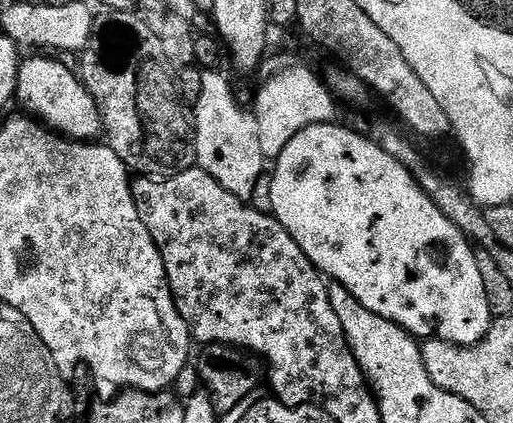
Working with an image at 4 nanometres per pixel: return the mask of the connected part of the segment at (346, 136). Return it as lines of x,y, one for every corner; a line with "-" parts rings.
340,123
330,125
314,125
305,127
293,139
289,139
289,147
281,151
281,155
274,162
275,174
269,177
271,183
271,198
273,207
271,213
279,220
281,227
293,235
297,247
305,251
305,255
315,264
316,269
323,274
324,278
330,279
336,285
345,286
373,315
381,315
393,323
397,323
403,330
410,333
416,339
434,339
437,341
448,341
453,345
476,345
480,339
489,331
492,323
492,315
489,311
489,299
485,295
485,283
481,280
481,271
477,271
477,262
474,259
474,248
472,242
461,232
456,225
449,223
445,215
429,199
427,192
418,185
415,177
404,167
393,155
372,141
370,136
354,133
351,129
346,129

